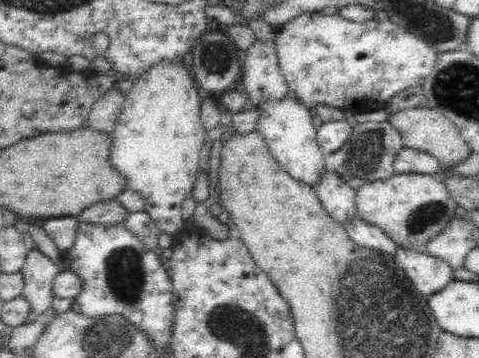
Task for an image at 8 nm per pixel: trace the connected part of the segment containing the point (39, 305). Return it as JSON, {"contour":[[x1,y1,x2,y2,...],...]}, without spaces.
{"contour":[[34,248,28,253,22,269,24,278,22,296,29,302,31,308,27,317,29,321,35,321,41,314,51,309,54,298,52,284,60,272,60,267,37,249]]}

